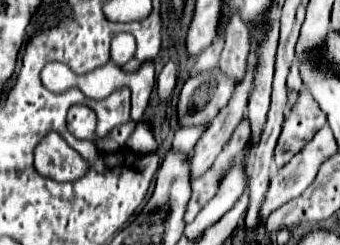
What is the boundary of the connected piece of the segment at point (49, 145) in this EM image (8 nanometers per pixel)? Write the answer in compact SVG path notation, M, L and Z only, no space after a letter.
M49 134L35 148L35 170L55 182L79 180L89 172L89 168L91 166L73 148L69 148L61 136Z

